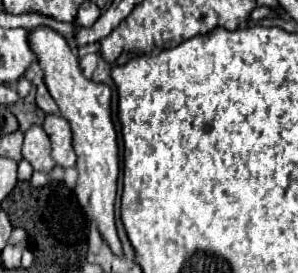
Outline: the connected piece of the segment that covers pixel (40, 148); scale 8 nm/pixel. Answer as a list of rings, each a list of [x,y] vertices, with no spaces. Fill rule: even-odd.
[[[32,124],[24,132],[22,154],[32,164],[34,170],[50,172],[54,168],[54,160],[52,160],[52,154],[50,154],[50,138],[44,132],[44,128],[38,126],[38,124]]]

